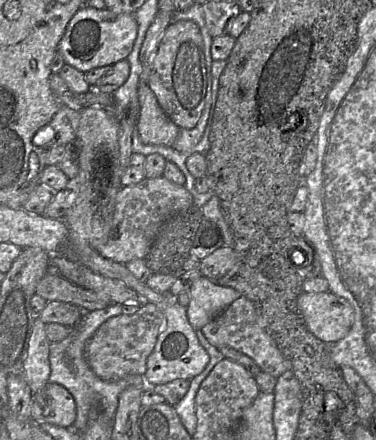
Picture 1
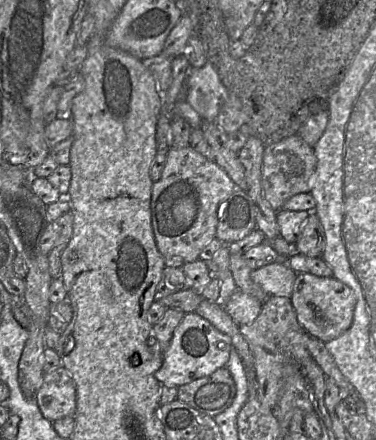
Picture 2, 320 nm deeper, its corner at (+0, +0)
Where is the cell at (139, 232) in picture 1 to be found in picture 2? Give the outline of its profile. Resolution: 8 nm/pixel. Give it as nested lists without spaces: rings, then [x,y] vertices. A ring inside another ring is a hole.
[[[190,146],[170,148],[161,177],[153,182],[151,225],[165,267],[182,267],[199,259],[202,249],[215,237],[218,208],[236,188],[228,174]]]

